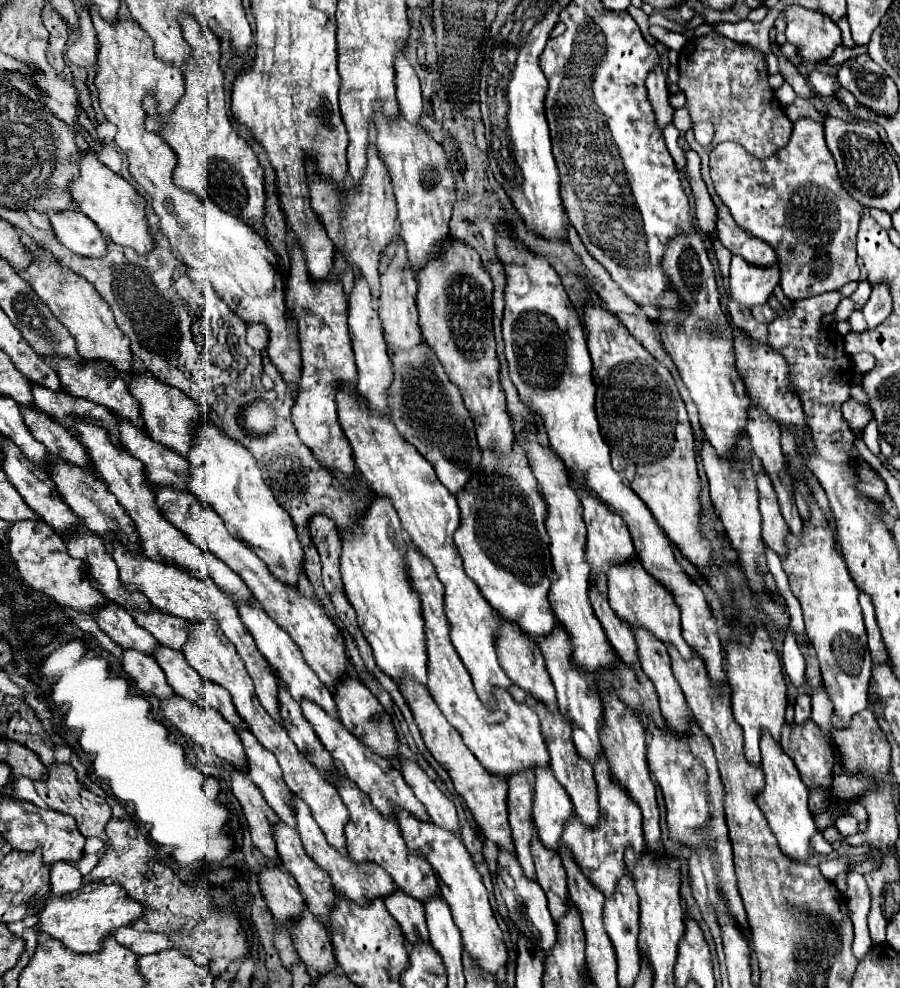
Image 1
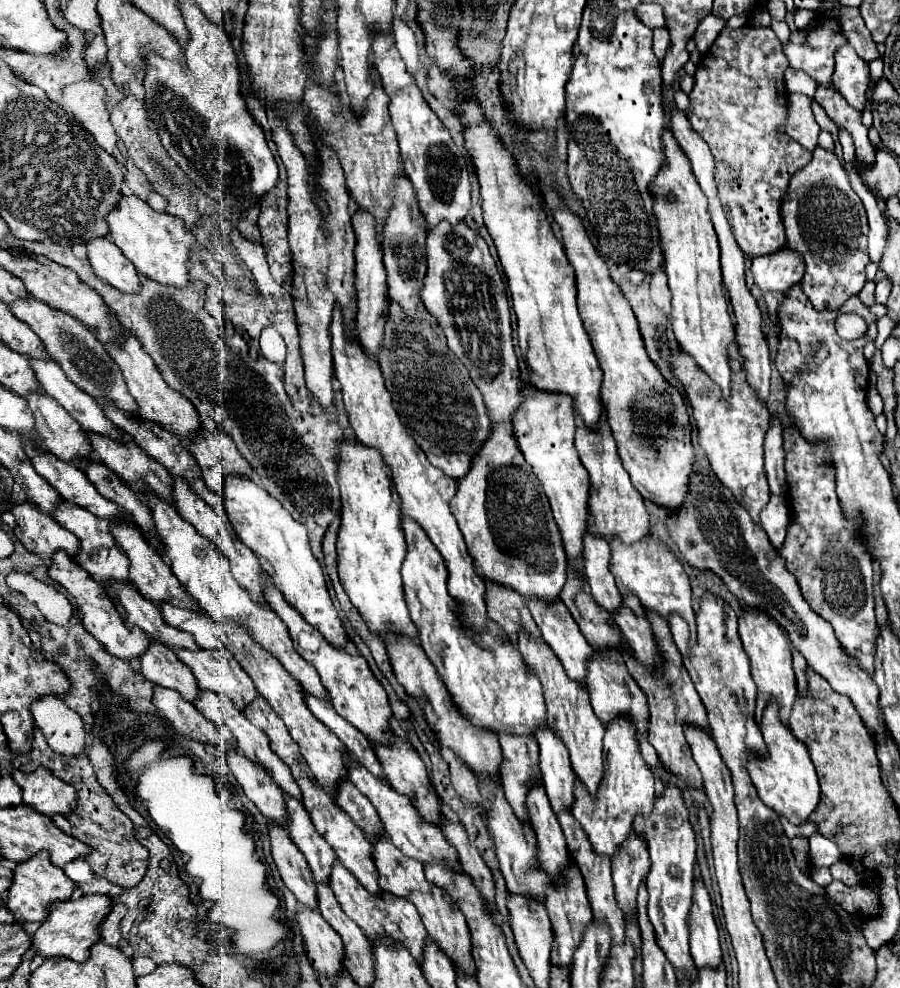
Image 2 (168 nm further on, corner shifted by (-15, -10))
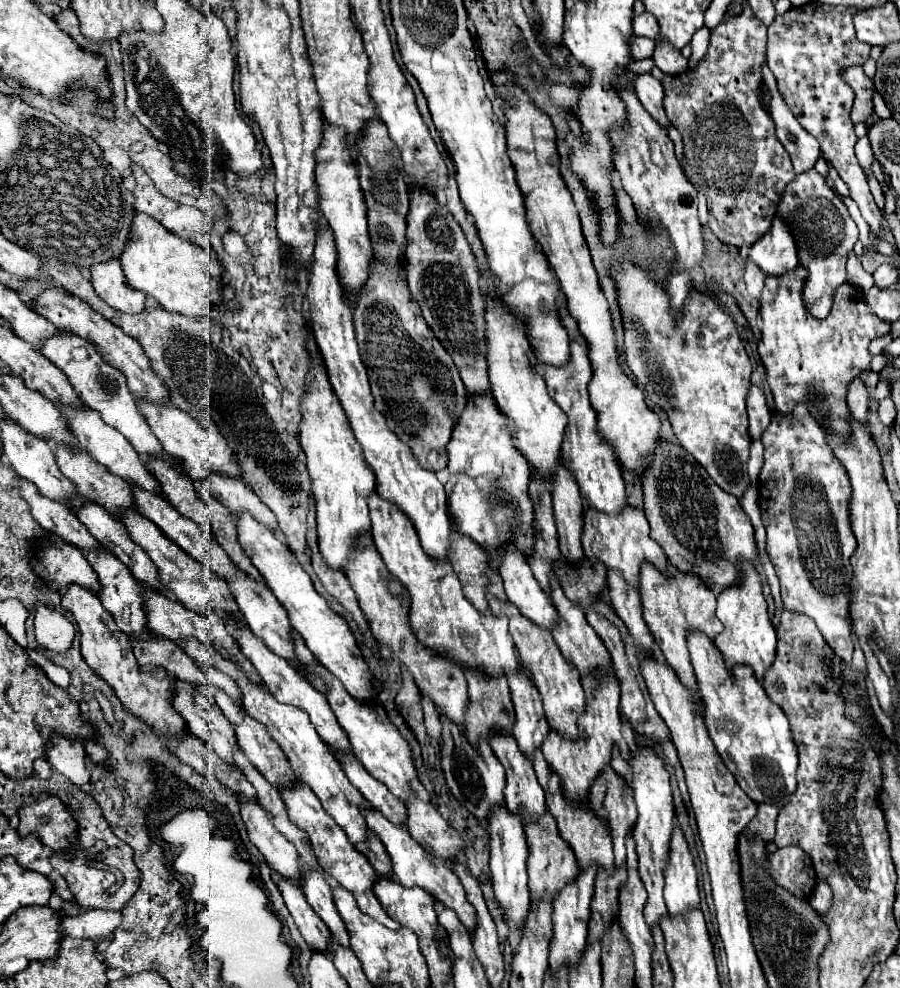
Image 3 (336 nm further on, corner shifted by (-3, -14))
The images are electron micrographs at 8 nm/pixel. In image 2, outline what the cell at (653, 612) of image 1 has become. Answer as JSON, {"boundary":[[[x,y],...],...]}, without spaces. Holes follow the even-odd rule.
{"boundary":[[[647,536],[647,542],[623,546],[621,542],[609,542],[611,544],[611,572],[617,580],[617,588],[623,596],[635,594],[647,610],[657,612],[665,620],[671,614],[679,614],[685,618],[691,630],[691,646],[697,642],[695,634],[695,612],[691,608],[691,586],[689,578],[683,570],[683,564],[675,558],[671,550],[667,550],[665,544],[661,544],[655,536]]]}

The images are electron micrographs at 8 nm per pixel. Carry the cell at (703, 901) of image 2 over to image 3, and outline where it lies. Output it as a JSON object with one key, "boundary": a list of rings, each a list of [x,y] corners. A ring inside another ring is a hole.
{"boundary":[[[673,828],[667,868],[663,870],[663,876],[665,876],[665,904],[669,914],[677,914],[699,904],[697,872],[681,828]]]}

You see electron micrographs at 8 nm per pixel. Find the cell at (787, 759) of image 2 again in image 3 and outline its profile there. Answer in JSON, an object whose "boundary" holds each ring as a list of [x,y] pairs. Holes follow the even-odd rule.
{"boundary":[[[689,630],[687,648],[691,656],[691,666],[695,670],[699,694],[705,706],[705,724],[707,724],[709,736],[715,742],[725,766],[735,774],[737,784],[747,792],[747,796],[753,802],[769,802],[769,796],[771,796],[775,798],[771,800],[773,804],[779,804],[779,806],[785,804],[797,786],[797,780],[795,780],[797,750],[795,750],[795,742],[791,742],[791,730],[789,730],[789,722],[783,710],[767,698],[763,686],[759,684],[755,672],[749,670],[749,666],[735,664],[735,670],[727,668],[723,654],[719,654],[717,646],[703,632]]]}

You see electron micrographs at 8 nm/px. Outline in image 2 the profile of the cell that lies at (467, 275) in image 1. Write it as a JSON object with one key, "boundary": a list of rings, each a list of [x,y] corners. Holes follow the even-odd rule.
{"boundary":[[[443,222],[427,238],[427,264],[427,282],[423,288],[427,312],[437,318],[449,350],[463,362],[483,394],[491,422],[511,422],[521,404],[519,362],[511,344],[505,284],[485,240],[465,222],[459,222],[459,226],[447,226]]]}

